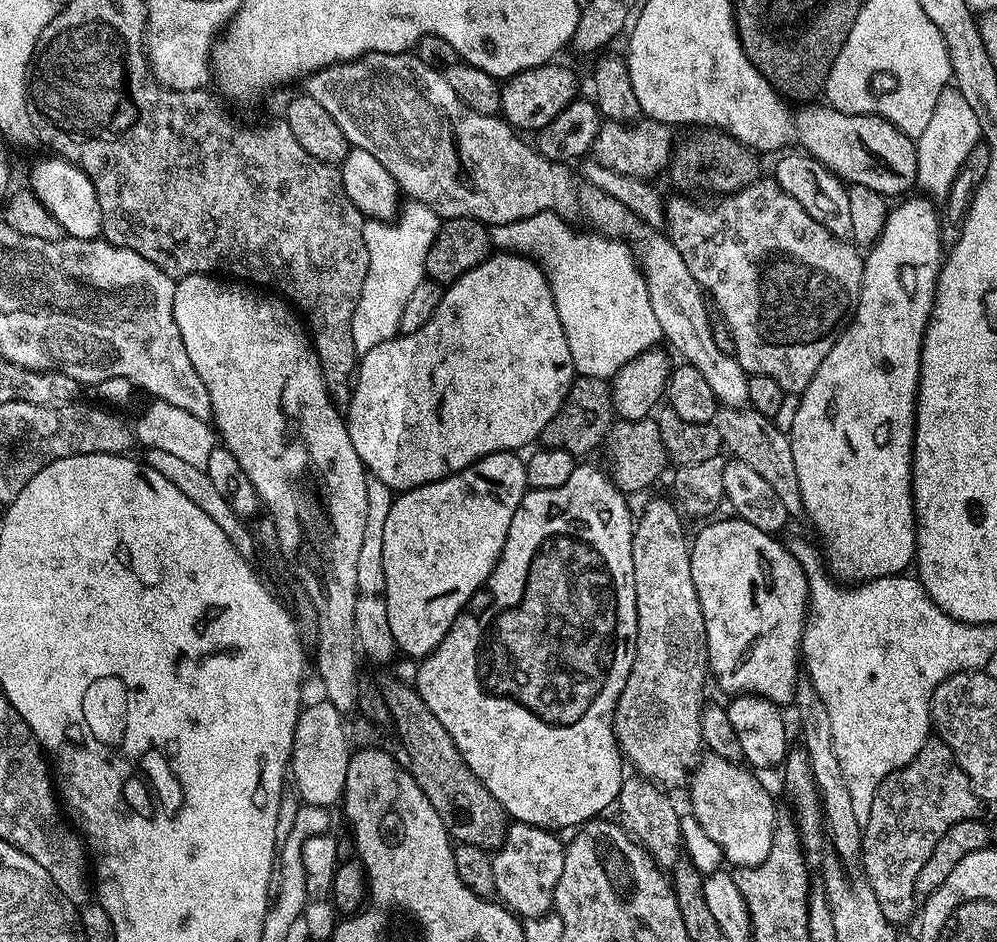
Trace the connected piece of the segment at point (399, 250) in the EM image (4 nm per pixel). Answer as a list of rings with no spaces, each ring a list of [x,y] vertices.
[[[415,202],[405,203],[402,211],[391,222],[365,219],[364,237],[366,254],[370,254],[370,266],[366,270],[366,282],[362,282],[362,294],[358,298],[352,323],[357,353],[369,352],[374,350],[374,346],[382,346],[382,342],[396,339],[406,301],[426,278],[426,254],[441,223],[441,217],[432,213],[425,204]]]

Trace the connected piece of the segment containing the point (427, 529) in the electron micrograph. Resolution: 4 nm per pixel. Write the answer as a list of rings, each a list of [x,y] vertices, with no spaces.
[[[495,452],[489,456],[484,456],[478,462],[474,462],[470,467],[455,472],[453,476],[447,476],[438,482],[430,482],[417,488],[411,488],[410,491],[399,493],[393,499],[390,506],[390,515],[386,518],[386,526],[382,530],[382,570],[386,574],[386,586],[382,597],[394,642],[397,649],[405,657],[423,658],[429,656],[438,646],[438,642],[442,642],[442,638],[446,638],[450,626],[456,621],[458,614],[463,612],[464,607],[471,602],[473,594],[480,591],[487,584],[490,574],[499,562],[502,550],[506,546],[506,534],[510,534],[510,522],[514,522],[514,514],[522,502],[524,493],[529,491],[524,460],[518,457],[519,455],[516,452]]]

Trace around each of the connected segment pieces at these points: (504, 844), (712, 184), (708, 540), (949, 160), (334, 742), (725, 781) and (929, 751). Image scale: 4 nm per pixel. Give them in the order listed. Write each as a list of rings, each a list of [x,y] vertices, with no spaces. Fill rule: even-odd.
[[[513,821],[507,825],[503,839],[491,857],[497,897],[523,919],[547,915],[555,903],[553,892],[561,878],[566,851],[563,841],[555,836],[549,829]]]
[[[703,126],[693,127],[670,152],[670,173],[680,188],[705,188],[715,194],[741,192],[761,179],[757,153],[726,132]]]
[[[739,518],[713,519],[690,540],[690,578],[698,590],[702,618],[706,622],[708,666],[711,679],[717,680],[728,694],[765,696],[777,706],[791,705],[796,685],[802,676],[800,643],[804,618],[808,615],[806,574],[794,554],[770,532],[750,526]]]
[[[955,86],[944,88],[938,98],[938,106],[934,106],[934,114],[930,114],[930,122],[926,122],[926,130],[922,130],[922,134],[914,140],[916,184],[924,187],[923,191],[929,197],[948,197],[950,186],[954,186],[954,178],[958,178],[962,162],[966,162],[970,150],[974,150],[981,140],[977,115],[969,103]]]
[[[323,698],[301,709],[295,723],[289,771],[291,781],[293,779],[296,786],[295,793],[304,804],[330,808],[343,799],[346,769],[352,750],[348,748],[342,720],[343,713]]]
[[[709,755],[691,773],[692,812],[705,837],[716,843],[719,855],[736,868],[758,866],[770,854],[778,817],[772,796],[742,768],[731,760]]]
[[[929,738],[909,764],[894,770],[885,778],[882,786],[878,786],[874,802],[870,802],[870,818],[866,818],[860,833],[858,864],[861,864],[862,874],[868,879],[870,890],[874,890],[874,898],[878,898],[878,906],[882,906],[882,914],[893,926],[901,926],[911,916],[913,919],[918,908],[918,873],[926,858],[930,858],[934,846],[938,846],[938,838],[942,838],[942,834],[946,834],[954,822],[977,819],[976,807],[978,801],[966,774],[956,765],[954,754],[939,738]]]

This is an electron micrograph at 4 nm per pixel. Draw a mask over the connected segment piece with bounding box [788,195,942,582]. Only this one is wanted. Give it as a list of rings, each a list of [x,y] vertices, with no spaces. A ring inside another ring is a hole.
[[[920,196],[914,197],[913,200],[901,199],[897,203],[901,204],[897,208],[895,205],[889,211],[888,221],[880,236],[877,237],[876,243],[867,249],[856,312],[849,320],[848,327],[844,329],[843,334],[834,342],[834,346],[830,346],[830,354],[822,358],[822,366],[814,370],[814,378],[810,378],[810,386],[806,386],[806,390],[799,393],[798,412],[795,415],[793,428],[788,433],[790,450],[794,454],[794,470],[798,474],[798,490],[802,490],[804,516],[812,519],[813,526],[820,531],[820,536],[824,539],[825,546],[828,547],[827,555],[830,557],[831,567],[832,564],[836,567],[835,575],[845,576],[845,578],[840,578],[848,582],[877,580],[883,576],[899,576],[907,573],[916,559],[916,507],[912,505],[912,443],[916,429],[916,391],[920,385],[920,355],[924,331],[932,313],[932,303],[936,297],[936,283],[940,277],[942,263],[940,247],[942,216],[938,208],[932,205],[935,203],[931,199]]]

